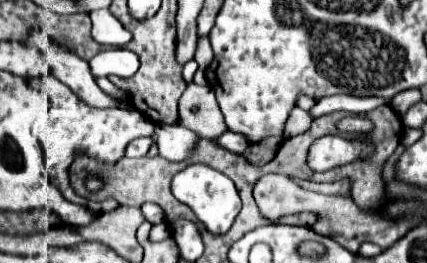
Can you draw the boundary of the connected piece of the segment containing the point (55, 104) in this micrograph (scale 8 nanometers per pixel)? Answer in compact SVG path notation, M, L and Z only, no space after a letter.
M41 78L41 92L45 92L51 100L49 108L49 122L41 128L39 140L43 146L43 158L45 158L45 176L59 188L59 192L69 200L77 204L85 204L93 212L111 212L119 204L113 198L107 198L103 202L89 202L77 196L69 184L69 166L71 160L75 160L77 154L87 154L95 160L121 160L125 156L125 148L131 140L139 136L153 136L155 124L153 120L147 120L139 110L117 110L117 108L91 108L89 104L83 104L79 96L71 92L61 82L51 82L49 78Z

